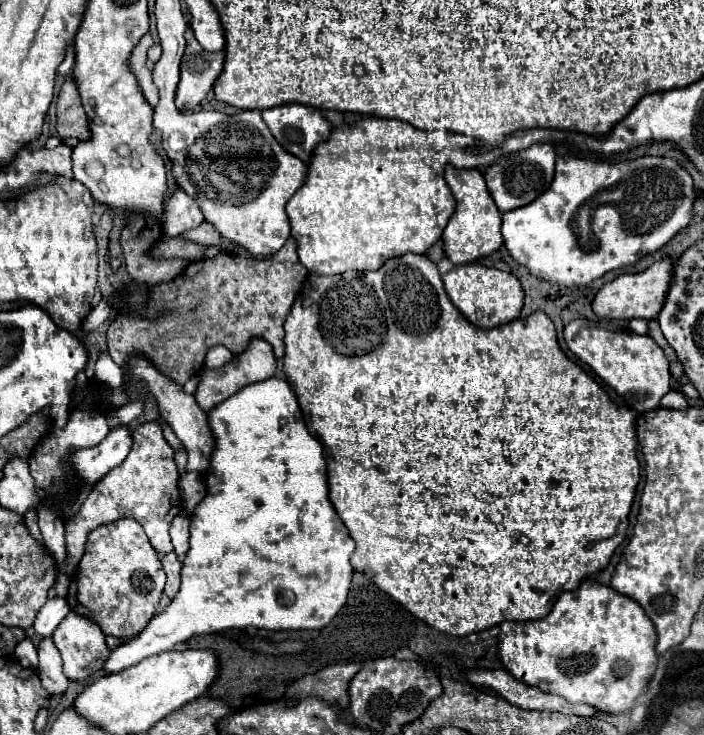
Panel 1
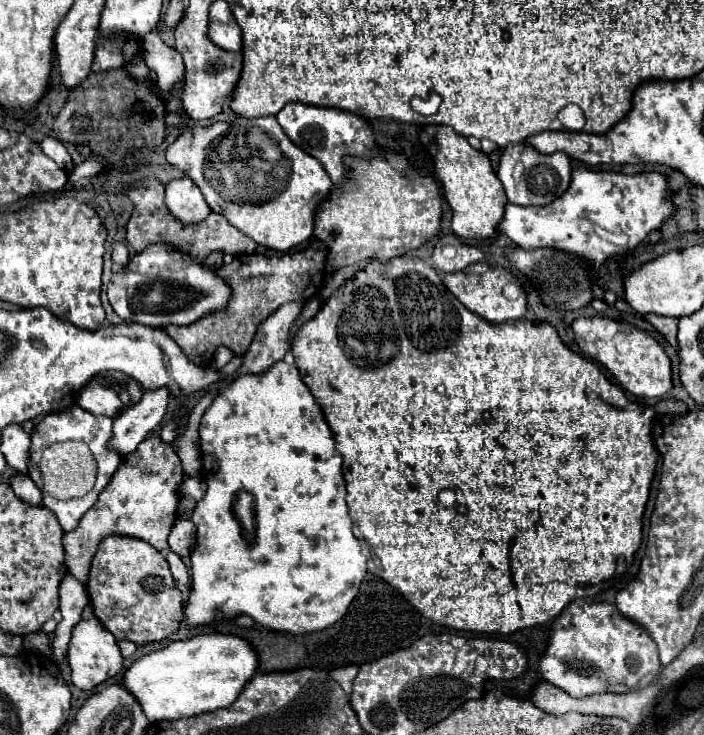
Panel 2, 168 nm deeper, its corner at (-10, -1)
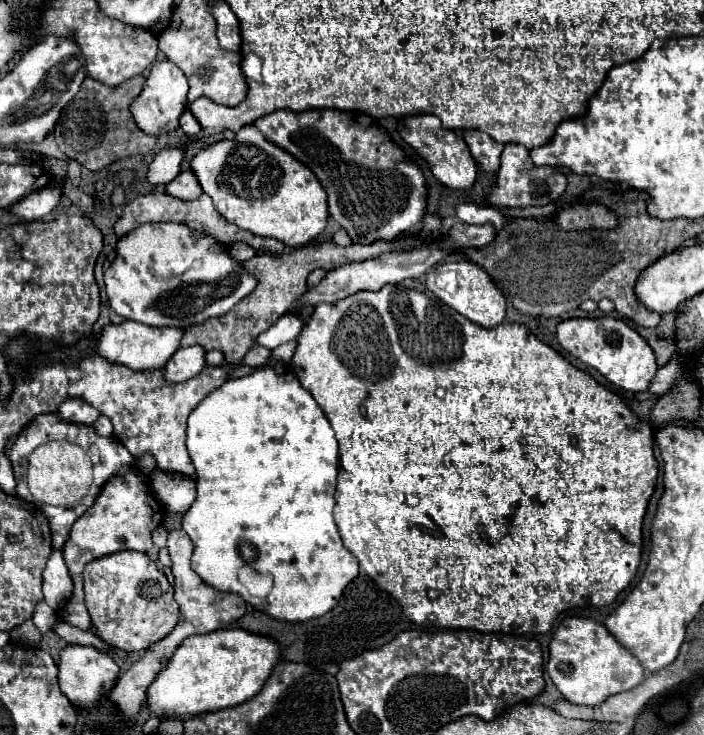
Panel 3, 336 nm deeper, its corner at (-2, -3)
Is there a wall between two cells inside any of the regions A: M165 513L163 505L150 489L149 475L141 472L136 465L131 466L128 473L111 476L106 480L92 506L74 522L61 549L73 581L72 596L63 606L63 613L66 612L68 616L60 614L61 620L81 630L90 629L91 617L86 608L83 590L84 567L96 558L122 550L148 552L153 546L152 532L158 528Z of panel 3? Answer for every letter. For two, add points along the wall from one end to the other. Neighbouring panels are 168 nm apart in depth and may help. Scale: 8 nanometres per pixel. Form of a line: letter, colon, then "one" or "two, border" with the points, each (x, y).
A: one

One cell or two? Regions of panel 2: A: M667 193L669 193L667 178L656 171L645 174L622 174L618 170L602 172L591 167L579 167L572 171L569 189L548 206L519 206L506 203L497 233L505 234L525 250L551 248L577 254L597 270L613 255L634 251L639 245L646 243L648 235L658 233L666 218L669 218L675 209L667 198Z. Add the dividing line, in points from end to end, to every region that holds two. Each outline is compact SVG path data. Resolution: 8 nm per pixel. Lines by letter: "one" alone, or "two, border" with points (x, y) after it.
A: one

